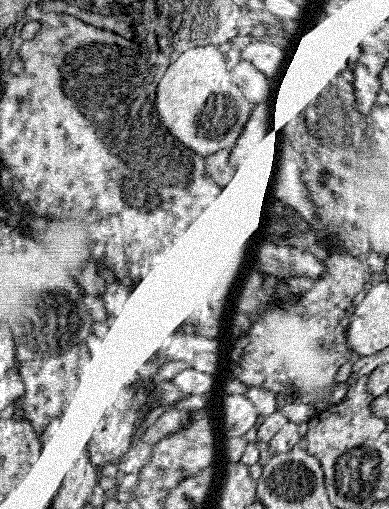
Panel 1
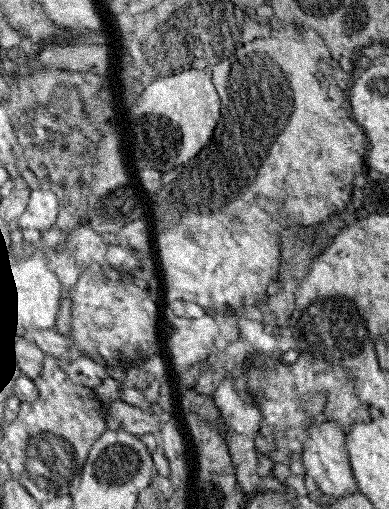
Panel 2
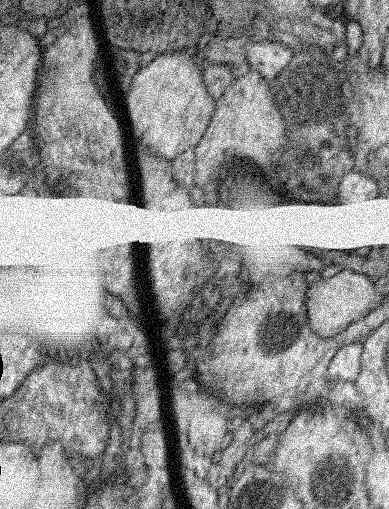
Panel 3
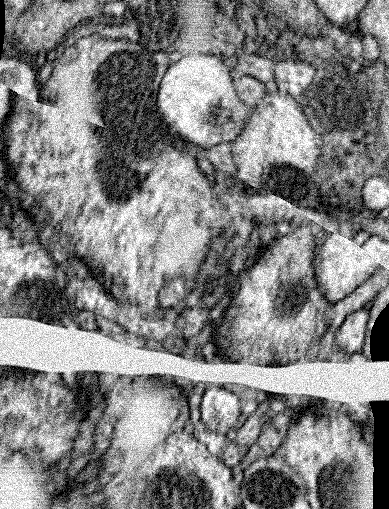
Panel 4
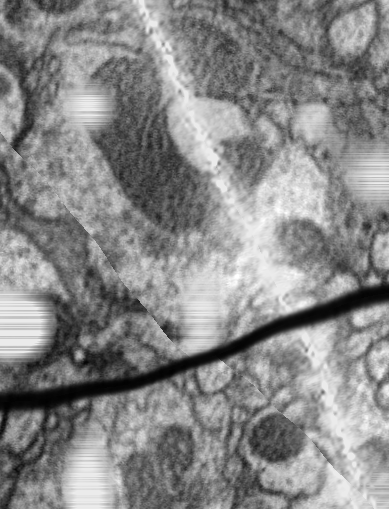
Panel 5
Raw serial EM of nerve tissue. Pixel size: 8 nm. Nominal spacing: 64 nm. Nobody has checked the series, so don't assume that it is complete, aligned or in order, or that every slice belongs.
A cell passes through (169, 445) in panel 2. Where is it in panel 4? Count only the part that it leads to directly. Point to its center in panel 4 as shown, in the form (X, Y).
(213, 443)

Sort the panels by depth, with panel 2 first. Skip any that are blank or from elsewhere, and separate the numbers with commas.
2, 5, 1, 4, 3

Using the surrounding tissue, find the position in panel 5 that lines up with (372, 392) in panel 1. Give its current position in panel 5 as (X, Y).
(373, 376)

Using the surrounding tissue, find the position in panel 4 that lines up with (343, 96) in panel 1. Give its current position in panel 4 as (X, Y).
(362, 88)

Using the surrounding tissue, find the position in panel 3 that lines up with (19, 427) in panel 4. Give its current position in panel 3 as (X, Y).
(58, 416)

